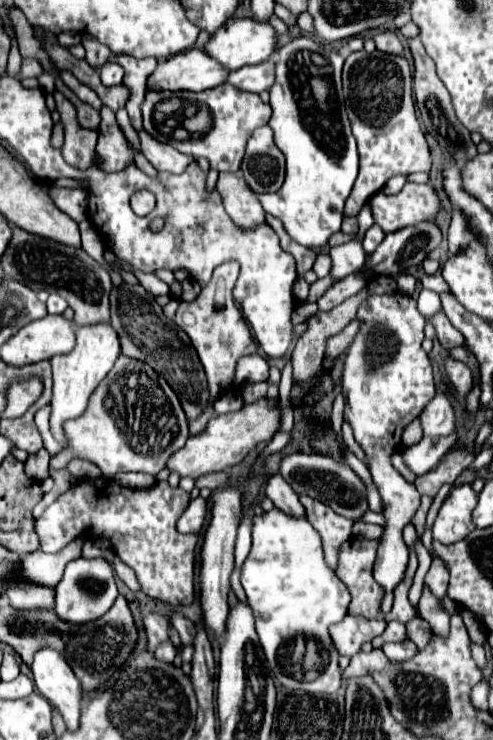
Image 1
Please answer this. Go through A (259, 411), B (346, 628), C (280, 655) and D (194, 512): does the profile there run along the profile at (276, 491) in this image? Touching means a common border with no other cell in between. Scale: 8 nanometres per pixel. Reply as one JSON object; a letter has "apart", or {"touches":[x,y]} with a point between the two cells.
{"A":"apart","B":"apart","C":{"touches":[288,512]},"D":"apart"}

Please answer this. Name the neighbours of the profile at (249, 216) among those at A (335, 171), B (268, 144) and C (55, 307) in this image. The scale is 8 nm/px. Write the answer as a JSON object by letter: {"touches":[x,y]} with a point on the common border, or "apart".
{"A":{"touches":[260,203]},"B":{"touches":[247,184]},"C":"apart"}

